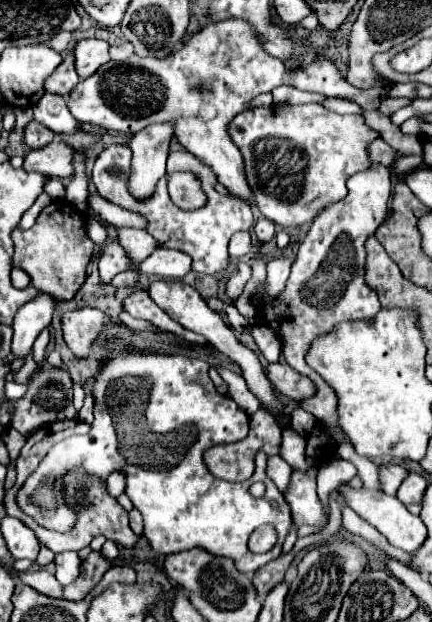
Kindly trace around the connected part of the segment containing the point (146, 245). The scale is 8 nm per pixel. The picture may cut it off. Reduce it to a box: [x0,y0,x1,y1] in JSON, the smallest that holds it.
[113,227,158,272]

